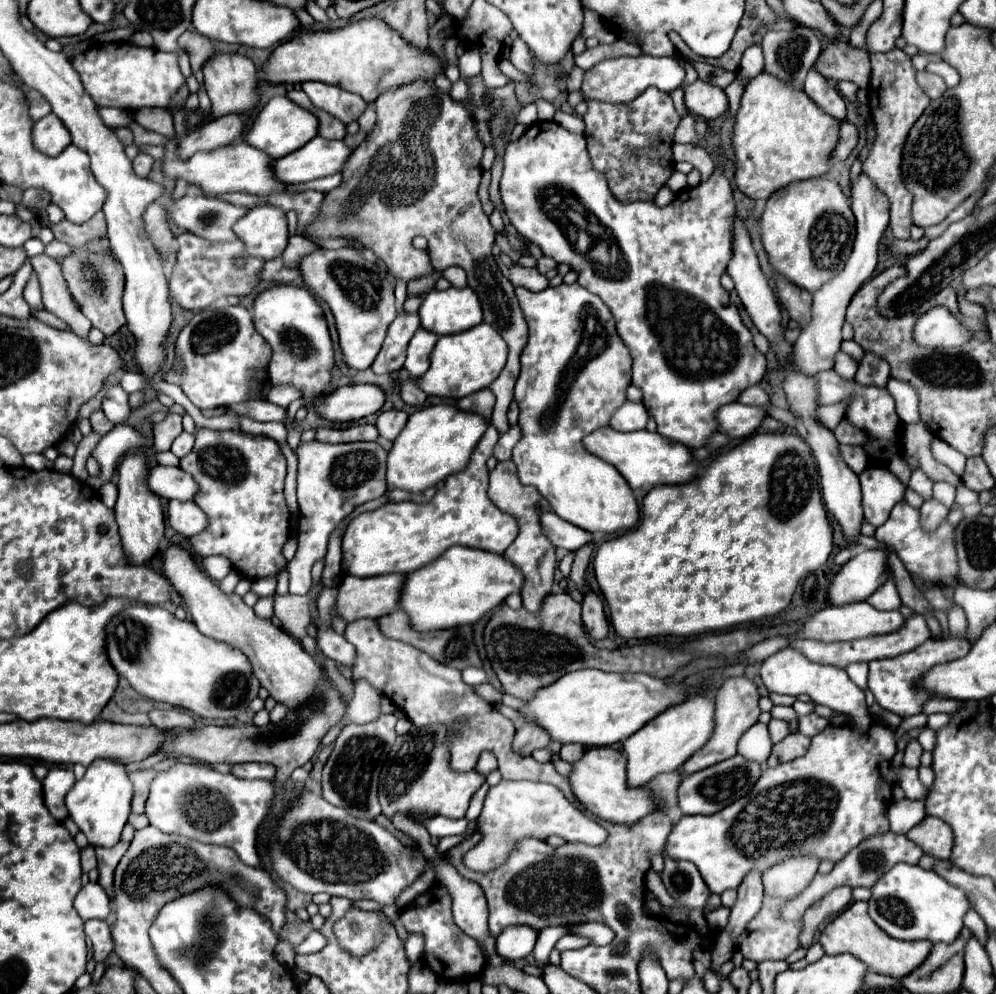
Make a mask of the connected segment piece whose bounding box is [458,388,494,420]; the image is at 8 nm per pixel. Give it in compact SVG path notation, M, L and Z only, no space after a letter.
M484 388L484 390L478 390L462 400L458 400L458 406L460 408L466 408L466 410L476 410L480 414L484 414L488 420L490 420L490 414L492 414L492 404L494 404L494 394L490 388Z

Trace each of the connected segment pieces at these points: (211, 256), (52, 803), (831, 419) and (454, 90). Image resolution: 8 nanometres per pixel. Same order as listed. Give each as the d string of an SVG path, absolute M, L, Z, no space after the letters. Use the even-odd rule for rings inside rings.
M184 232L178 236L178 246L178 258L170 276L170 294L172 300L186 310L204 310L218 298L226 298L232 294L246 296L260 282L260 266L264 266L264 260L258 260L256 256L244 256L246 252L240 240L228 244L212 244L208 240L200 240L192 232ZM240 254L246 258L244 268L236 268L232 264L232 258Z
M50 768L48 776L42 780L44 804L50 810L50 814L60 822L68 818L64 798L68 794L68 790L74 786L74 782L76 782L74 772L66 770L66 768Z
M840 402L830 406L819 407L816 416L825 427L834 430L843 419L845 410L846 402Z
M460 78L458 82L454 82L454 84L452 84L452 88L450 88L450 96L452 96L454 100L464 102L464 104L468 106L468 88L466 88L464 78Z

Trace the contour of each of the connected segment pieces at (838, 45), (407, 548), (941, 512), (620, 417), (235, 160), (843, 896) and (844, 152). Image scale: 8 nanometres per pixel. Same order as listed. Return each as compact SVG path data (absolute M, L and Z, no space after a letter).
M834 40L826 50L822 50L816 68L826 78L850 80L860 88L868 88L870 82L870 54L864 48L852 50L848 42Z
M492 424L488 426L484 438L472 452L472 460L464 472L448 476L444 488L440 488L430 502L416 504L416 502L388 502L372 512L364 512L356 516L344 536L342 536L342 570L348 576L358 576L358 578L370 578L370 576L382 576L382 574L408 574L414 572L416 568L422 568L424 564L436 560L446 548L460 544L468 548L478 548L494 554L502 554L510 542L516 538L516 520L512 520L508 514L500 512L488 498L488 468L486 460L492 456L492 448L498 442L500 434Z
M936 498L926 500L926 502L922 504L920 512L922 512L922 524L924 524L926 530L936 528L936 526L948 516L948 508L946 508L942 502L938 502Z
M626 400L618 410L614 410L610 418L610 428L618 432L636 432L644 430L648 424L648 412L642 402Z
M140 108L136 112L136 122L142 124L142 128L148 128L152 132L164 134L166 144L164 144L164 158L162 158L162 174L168 180L184 180L186 184L196 186L204 196L220 196L220 194L230 194L230 192L246 192L246 194L262 194L268 196L268 204L274 204L282 208L284 212L296 210L298 212L298 234L302 234L304 226L308 226L314 218L316 212L320 210L320 204L325 198L325 194L315 190L300 192L300 194L290 194L284 184L280 184L272 176L272 158L262 154L260 150L252 148L244 140L236 140L228 146L214 148L210 152L196 152L192 158L182 160L178 156L178 138L172 126L172 114L166 108Z
M838 886L824 894L818 902L814 902L806 912L804 912L804 930L800 936L800 942L804 948L808 948L814 942L814 934L820 928L824 920L830 916L842 912L848 904L852 902L852 888L850 886Z
M842 122L840 124L840 140L838 140L838 146L834 150L834 158L836 160L844 160L848 158L848 154L856 148L860 136L858 136L858 128L854 124L848 124L848 122Z

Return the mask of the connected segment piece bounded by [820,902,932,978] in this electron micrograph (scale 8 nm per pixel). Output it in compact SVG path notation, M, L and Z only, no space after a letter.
M852 902L840 916L836 916L820 934L820 944L826 954L852 954L860 962L864 962L872 972L886 974L892 978L908 976L932 952L932 942L928 942L928 940L904 942L904 940L894 940L886 932L882 932L868 916L866 902Z

